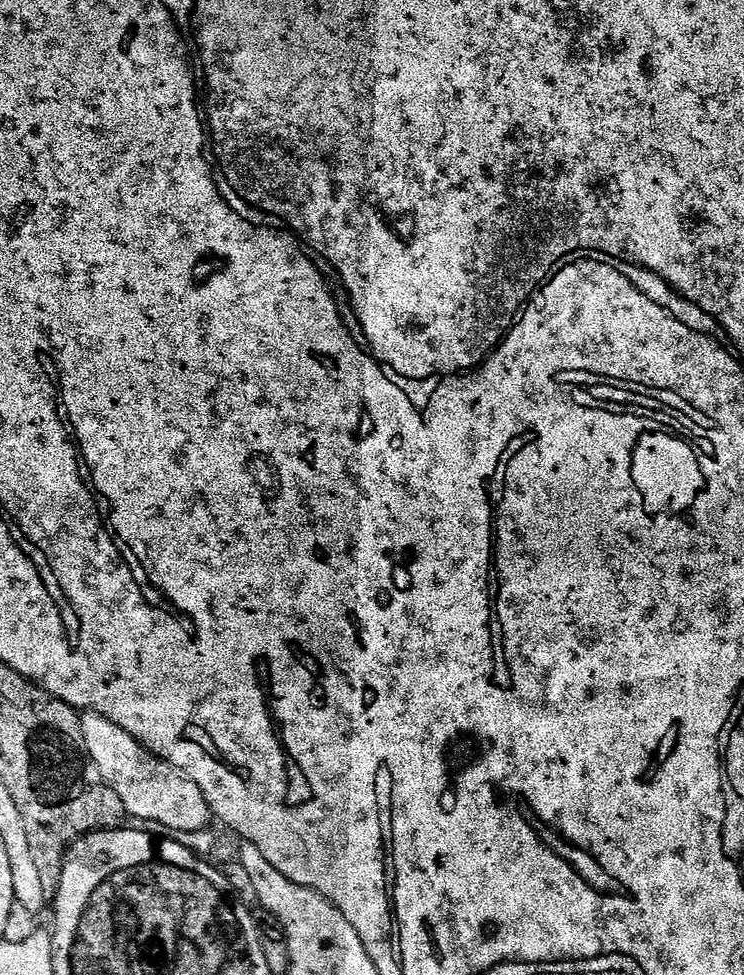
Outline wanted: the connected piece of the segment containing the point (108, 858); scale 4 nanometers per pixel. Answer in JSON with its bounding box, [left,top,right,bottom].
[50,832,119,959]

